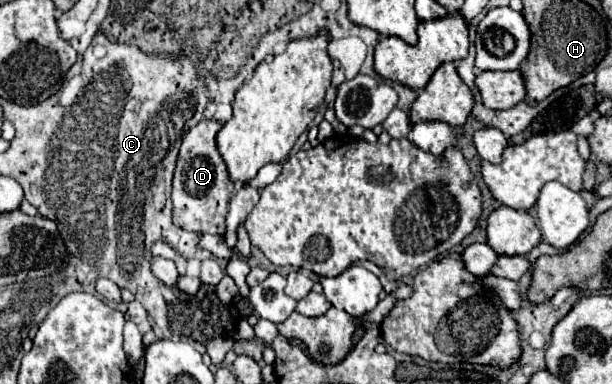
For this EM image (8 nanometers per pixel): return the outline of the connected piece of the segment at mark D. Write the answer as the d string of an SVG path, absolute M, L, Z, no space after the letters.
M200 121L188 131L182 139L180 153L176 159L174 185L172 185L172 203L174 203L174 225L196 231L196 233L226 233L226 213L228 213L228 195L234 189L230 183L226 165L216 149L216 133L220 131L220 121Z

